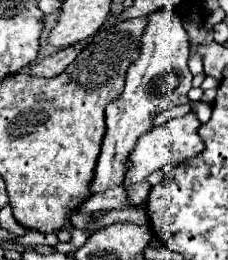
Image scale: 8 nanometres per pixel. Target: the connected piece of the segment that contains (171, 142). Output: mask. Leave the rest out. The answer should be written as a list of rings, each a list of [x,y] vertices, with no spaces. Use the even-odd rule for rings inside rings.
[[[190,112],[190,114],[182,116],[182,118],[172,118],[172,120],[168,120],[166,124],[156,126],[156,128],[152,128],[150,132],[146,132],[146,136],[142,136],[142,140],[138,140],[134,152],[130,154],[132,166],[130,166],[130,170],[128,170],[128,174],[126,174],[126,184],[124,184],[124,186],[130,188],[130,186],[134,186],[134,184],[146,182],[148,176],[150,176],[154,170],[166,168],[166,166],[174,168],[174,166],[182,164],[184,160],[194,158],[196,154],[200,154],[200,152],[204,150],[202,140],[200,140],[200,136],[198,136],[200,124],[202,124],[202,122],[196,118],[196,114]]]

